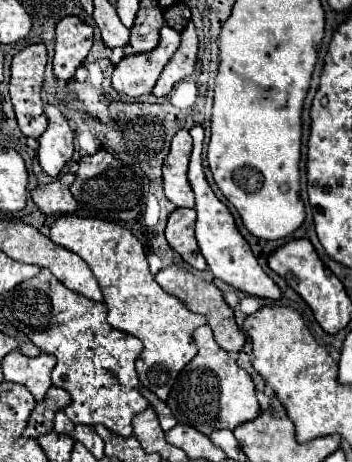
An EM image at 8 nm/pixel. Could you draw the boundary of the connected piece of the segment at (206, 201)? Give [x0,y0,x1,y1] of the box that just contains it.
[189,124,281,300]

